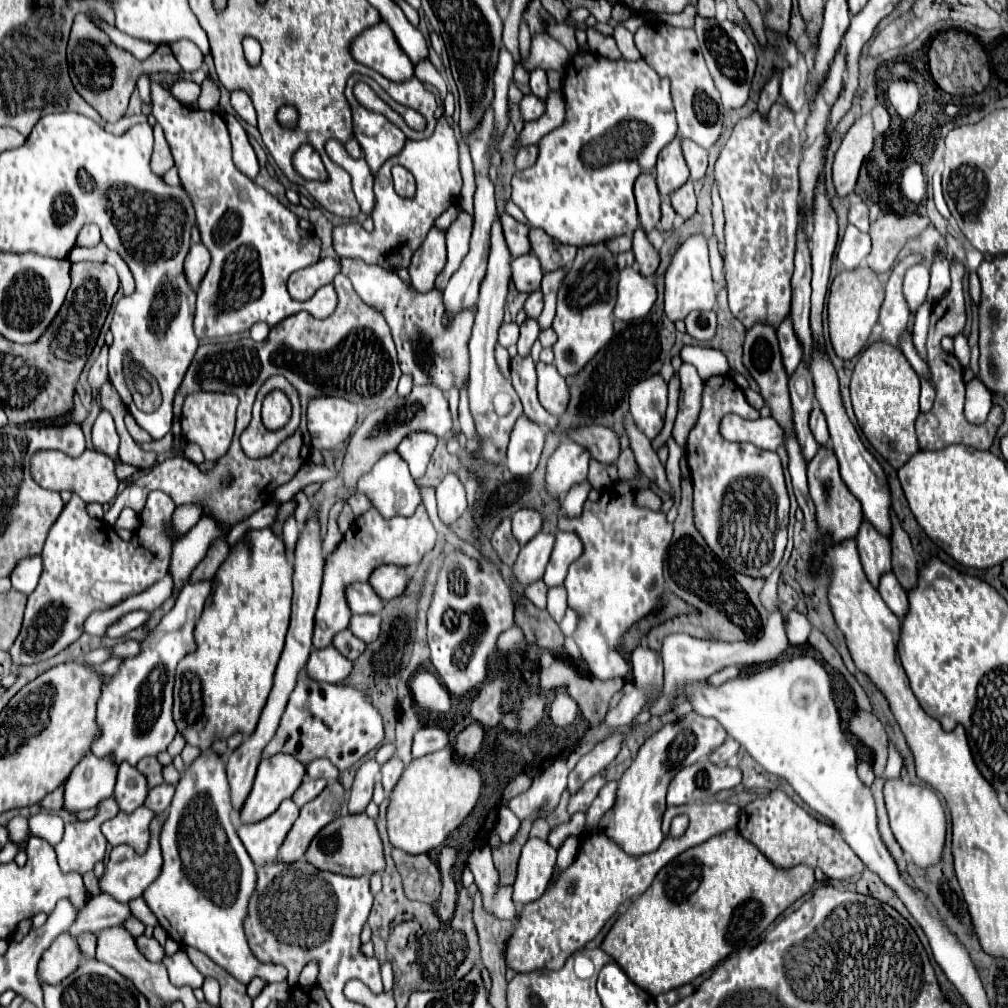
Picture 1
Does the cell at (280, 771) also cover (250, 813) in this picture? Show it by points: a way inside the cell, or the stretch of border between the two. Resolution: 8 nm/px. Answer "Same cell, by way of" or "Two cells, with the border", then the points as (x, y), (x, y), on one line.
Same cell, by way of (272, 791)

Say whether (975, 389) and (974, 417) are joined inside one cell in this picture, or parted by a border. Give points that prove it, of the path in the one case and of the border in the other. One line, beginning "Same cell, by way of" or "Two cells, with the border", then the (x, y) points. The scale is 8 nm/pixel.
Same cell, by way of (979, 403)

